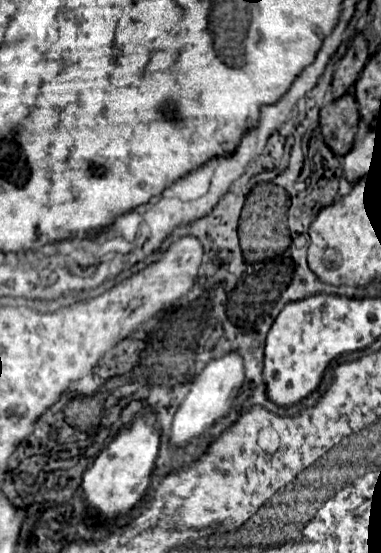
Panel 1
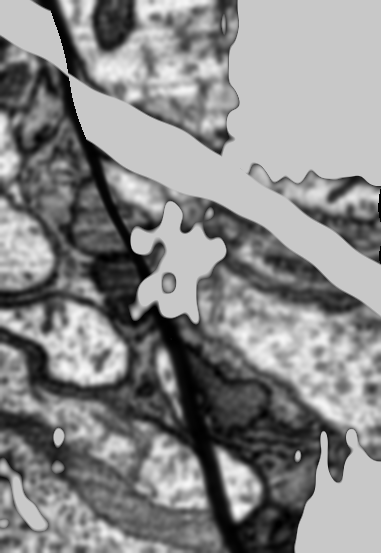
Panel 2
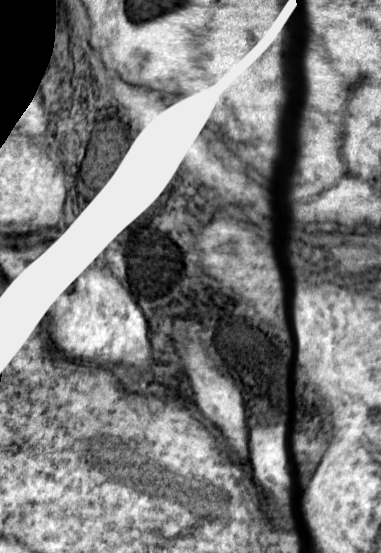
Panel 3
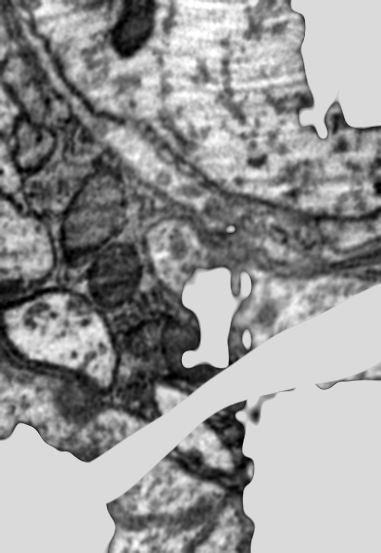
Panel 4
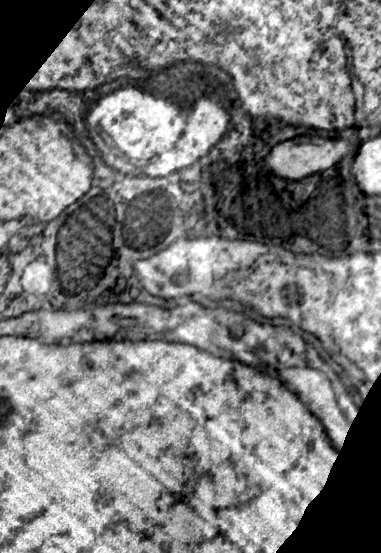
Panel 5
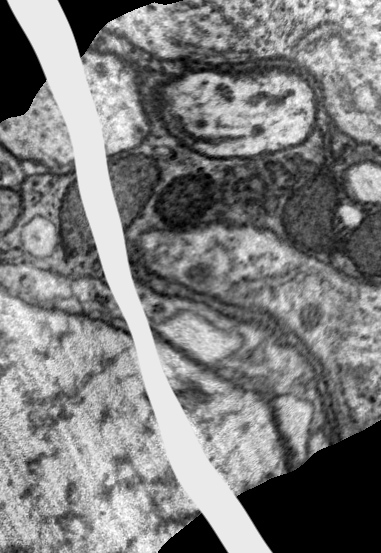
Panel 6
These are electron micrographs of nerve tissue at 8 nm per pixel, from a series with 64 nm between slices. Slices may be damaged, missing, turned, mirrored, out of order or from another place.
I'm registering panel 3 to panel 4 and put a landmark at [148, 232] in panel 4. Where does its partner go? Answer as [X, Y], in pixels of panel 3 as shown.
[193, 233]

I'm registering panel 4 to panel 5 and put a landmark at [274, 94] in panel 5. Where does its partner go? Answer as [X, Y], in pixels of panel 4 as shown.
[144, 495]

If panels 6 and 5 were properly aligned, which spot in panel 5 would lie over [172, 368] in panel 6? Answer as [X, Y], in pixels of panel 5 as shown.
[197, 361]

